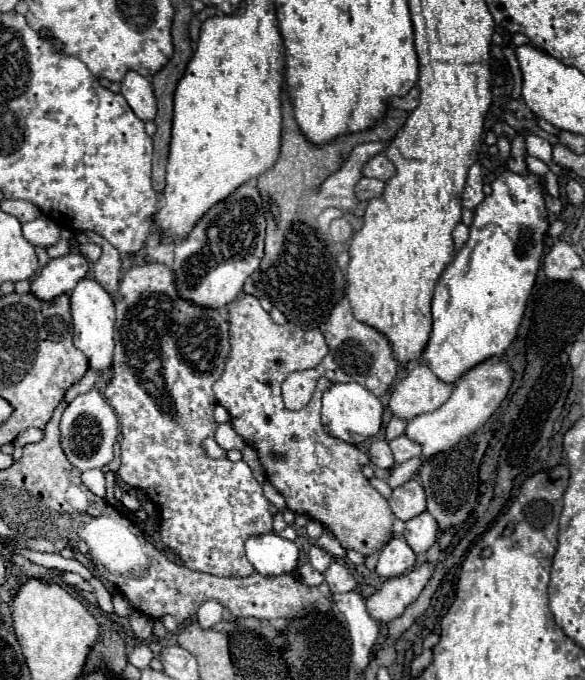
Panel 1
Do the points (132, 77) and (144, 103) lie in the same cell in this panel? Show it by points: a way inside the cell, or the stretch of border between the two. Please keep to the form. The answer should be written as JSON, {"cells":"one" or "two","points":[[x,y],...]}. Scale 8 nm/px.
{"cells":"one","points":[[148,98]]}

